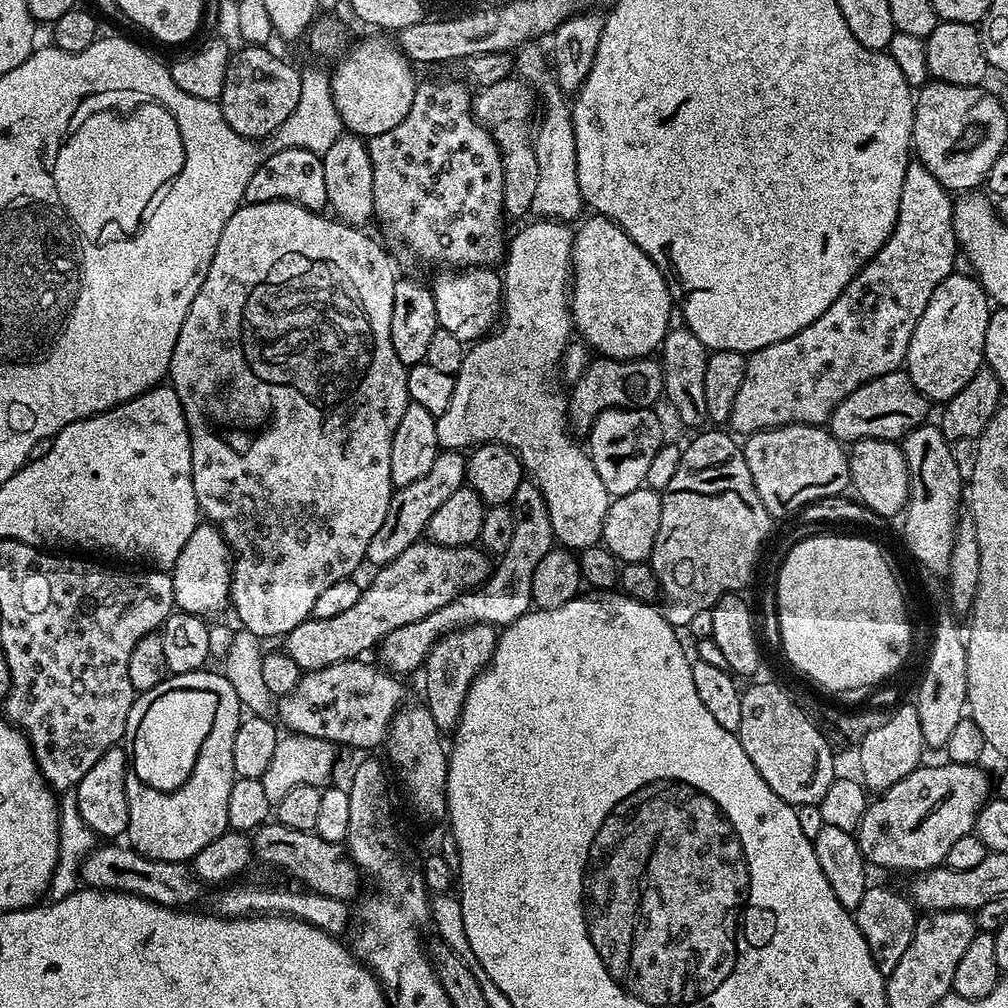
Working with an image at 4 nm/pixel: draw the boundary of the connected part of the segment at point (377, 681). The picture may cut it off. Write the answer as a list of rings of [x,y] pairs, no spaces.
[[[363,659],[343,660],[313,672],[304,672],[298,686],[288,696],[278,700],[278,716],[284,719],[284,724],[291,733],[298,736],[309,736],[319,740],[329,740],[331,744],[348,748],[376,748],[385,743],[385,736],[391,725],[397,709],[404,699],[404,688],[399,684],[393,673],[377,666],[375,663],[363,664]]]

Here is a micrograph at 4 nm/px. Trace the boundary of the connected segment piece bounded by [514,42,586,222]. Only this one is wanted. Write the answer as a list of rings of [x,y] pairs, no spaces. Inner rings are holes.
[[[529,42],[523,45],[514,56],[519,79],[534,89],[542,105],[538,123],[534,128],[534,143],[538,158],[538,187],[534,194],[532,212],[546,220],[572,222],[572,219],[586,208],[582,194],[578,190],[578,162],[574,150],[572,109],[565,93],[561,92],[556,85],[556,77],[550,71],[550,60],[545,49],[543,52],[536,47],[540,46]]]

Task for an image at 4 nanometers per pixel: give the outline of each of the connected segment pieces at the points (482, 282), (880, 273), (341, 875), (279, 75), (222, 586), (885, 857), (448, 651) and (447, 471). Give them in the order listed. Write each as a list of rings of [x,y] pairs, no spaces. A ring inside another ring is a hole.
[[[492,266],[437,272],[440,273],[430,280],[437,325],[465,342],[483,340],[502,315],[504,286],[501,273]]]
[[[919,162],[909,163],[906,178],[902,178],[902,198],[898,202],[898,218],[890,238],[878,250],[878,254],[862,266],[862,270],[834,298],[830,310],[822,314],[806,330],[798,330],[782,342],[774,342],[747,357],[746,374],[738,398],[734,398],[734,410],[730,428],[733,433],[751,434],[763,428],[781,428],[787,424],[815,424],[824,426],[831,421],[832,411],[858,386],[879,376],[897,371],[908,359],[910,338],[914,338],[914,326],[930,302],[930,294],[947,276],[953,275],[958,260],[958,245],[952,225],[953,197]]]
[[[269,822],[257,828],[251,837],[252,851],[255,859],[272,868],[281,868],[288,876],[301,880],[303,887],[309,892],[326,895],[330,898],[352,902],[357,899],[356,879],[362,873],[357,868],[344,844],[326,842],[318,838],[315,832],[294,830],[279,822]]]
[[[240,46],[228,57],[226,86],[218,101],[226,122],[235,132],[248,140],[263,141],[298,106],[298,97],[302,95],[302,72],[298,67],[287,64],[280,56],[272,53],[268,46]]]
[[[201,522],[194,530],[190,542],[184,547],[184,552],[178,556],[178,562],[170,569],[172,585],[174,586],[175,607],[181,612],[189,612],[195,616],[211,617],[211,612],[216,612],[220,607],[229,603],[232,595],[232,549],[224,541],[220,529],[211,522]]]
[[[943,762],[937,768],[927,768],[921,766],[915,768],[910,774],[906,774],[906,778],[902,778],[898,782],[894,782],[894,786],[890,786],[882,793],[879,793],[869,803],[868,808],[864,812],[864,817],[858,829],[858,839],[860,841],[860,852],[864,855],[865,861],[869,865],[877,864],[880,868],[897,868],[900,872],[912,872],[911,874],[919,874],[928,871],[930,868],[939,868],[947,861],[950,854],[950,846],[954,846],[954,842],[958,842],[958,838],[969,835],[976,827],[976,816],[980,813],[983,804],[987,804],[990,799],[988,793],[988,776],[976,764],[953,764],[951,762]]]
[[[471,624],[459,628],[438,640],[424,660],[422,669],[424,699],[422,700],[441,733],[451,733],[459,722],[466,702],[466,694],[474,678],[479,672],[484,671],[486,665],[492,663],[497,635],[497,629],[491,624]]]
[[[441,450],[434,458],[430,470],[422,474],[422,478],[410,482],[410,486],[395,489],[390,498],[390,506],[386,510],[386,522],[370,538],[370,546],[366,546],[365,561],[370,565],[376,564],[377,569],[386,567],[402,550],[410,550],[427,533],[428,523],[434,515],[434,510],[454,494],[454,490],[465,487],[468,475],[468,462],[465,453],[460,450]]]

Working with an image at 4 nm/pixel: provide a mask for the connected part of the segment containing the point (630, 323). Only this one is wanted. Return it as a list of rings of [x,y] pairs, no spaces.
[[[595,214],[589,217],[580,229],[575,229],[572,238],[570,307],[575,331],[579,339],[601,357],[610,360],[638,360],[651,357],[663,344],[664,335],[673,323],[672,293],[668,291],[668,284],[656,263],[616,225],[616,221]]]

